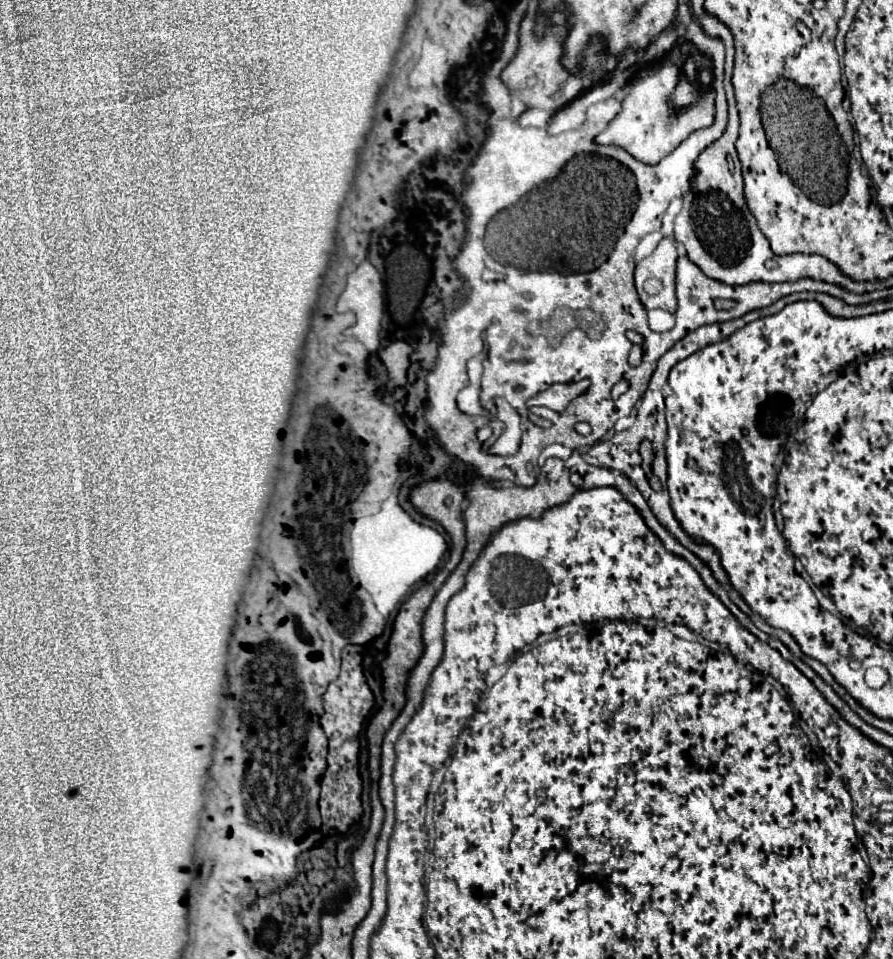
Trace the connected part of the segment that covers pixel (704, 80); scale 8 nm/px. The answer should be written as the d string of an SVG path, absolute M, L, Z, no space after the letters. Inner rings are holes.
M683 42L679 44L679 52L691 52L683 66L683 74L691 80L699 78L699 82L705 86L703 98L681 110L675 112L669 106L669 96L673 94L677 82L679 82L679 68L671 62L651 66L649 70L643 70L645 74L637 74L627 86L625 86L625 98L623 98L623 110L621 114L595 138L597 144L615 144L627 150L633 158L645 162L645 164L657 164L661 158L665 158L669 152L673 152L679 142L683 142L693 130L705 128L713 124L713 92L707 88L711 82L711 62L705 56L699 56L691 44Z

